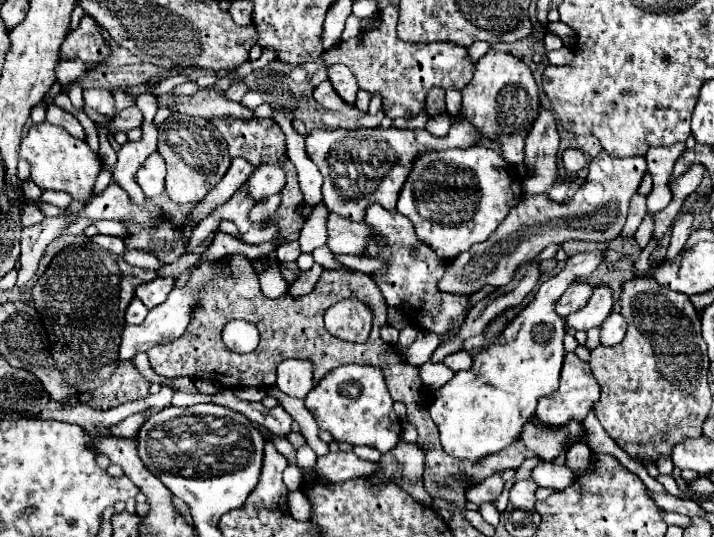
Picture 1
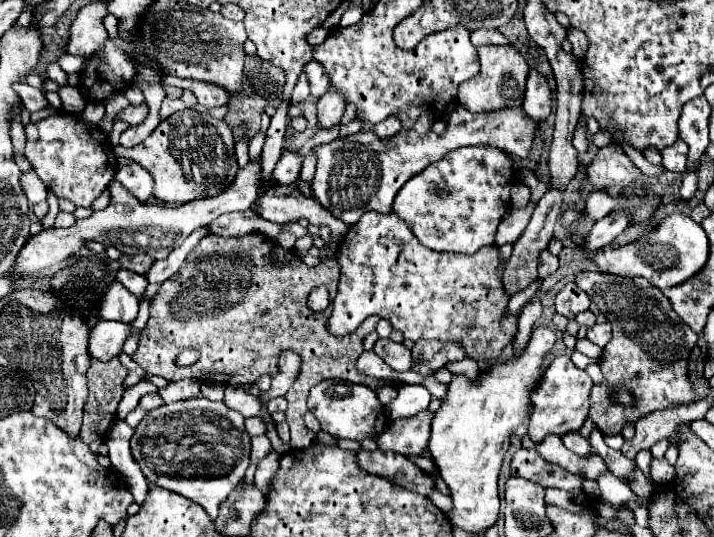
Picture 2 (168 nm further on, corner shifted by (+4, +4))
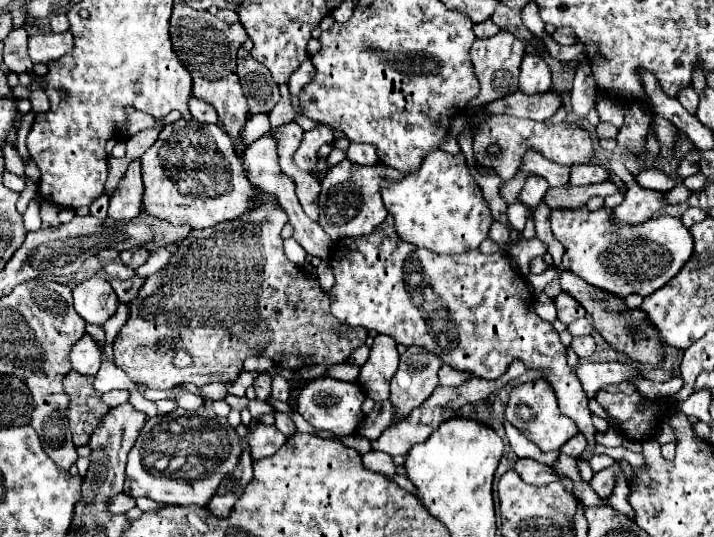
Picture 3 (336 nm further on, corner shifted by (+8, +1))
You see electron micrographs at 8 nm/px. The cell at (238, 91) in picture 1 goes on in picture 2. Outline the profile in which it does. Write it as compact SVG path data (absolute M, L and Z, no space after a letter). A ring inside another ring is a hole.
M170 76L168 82L174 84L174 86L184 88L184 90L190 90L190 92L196 96L198 104L202 104L202 106L206 106L206 108L218 108L218 106L228 104L228 100L230 100L230 94L228 94L224 88L216 86L216 84L182 80L182 78L176 78L176 76Z

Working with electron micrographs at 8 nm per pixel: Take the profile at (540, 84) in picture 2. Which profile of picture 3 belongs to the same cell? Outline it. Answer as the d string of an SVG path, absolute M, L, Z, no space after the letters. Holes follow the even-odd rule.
M526 55L520 67L520 91L524 95L542 95L548 93L550 87L548 65L536 55Z

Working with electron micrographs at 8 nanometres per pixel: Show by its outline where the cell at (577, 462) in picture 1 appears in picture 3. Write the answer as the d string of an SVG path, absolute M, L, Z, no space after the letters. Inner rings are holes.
M578 433L576 437L568 439L568 441L560 447L560 451L566 453L566 455L570 455L570 457L580 457L582 451L584 451L584 447L586 447L586 439L584 439L584 435Z

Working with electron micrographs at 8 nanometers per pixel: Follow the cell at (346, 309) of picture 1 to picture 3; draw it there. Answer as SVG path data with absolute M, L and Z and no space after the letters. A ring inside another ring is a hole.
M390 215L384 219L384 223L380 223L380 227L374 227L368 235L340 239L330 259L330 267L336 279L334 287L330 289L332 315L344 325L360 325L368 331L374 329L378 333L390 335L396 339L396 343L402 343L406 347L426 347L428 351L440 355L446 365L456 367L460 371L472 371L476 377L482 379L498 379L506 373L510 361L516 357L520 357L528 369L542 369L544 377L552 383L552 389L556 391L560 411L572 417L580 433L586 437L588 447L584 449L582 459L590 461L596 447L596 427L592 425L588 399L582 391L578 377L566 365L566 347L560 343L558 331L536 315L534 297L528 291L522 275L512 269L510 259L504 253L484 255L480 249L468 251L468 255L452 257L436 253L426 253L426 257L416 255L424 253L418 251L418 247L412 247L412 243L404 243L404 239L396 235Z

